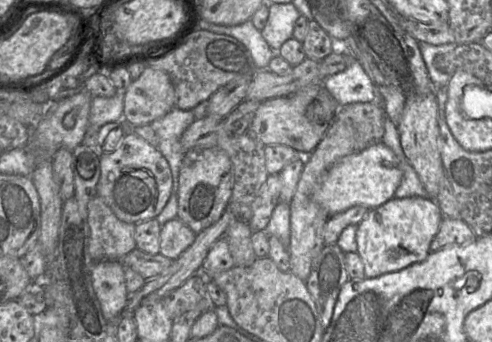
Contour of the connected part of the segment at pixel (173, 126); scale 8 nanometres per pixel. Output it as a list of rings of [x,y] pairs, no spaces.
[[[173,108],[160,119],[150,123],[158,137],[158,150],[167,160],[172,174],[172,182],[179,179],[184,151],[181,136],[189,125],[195,121],[192,110]]]

